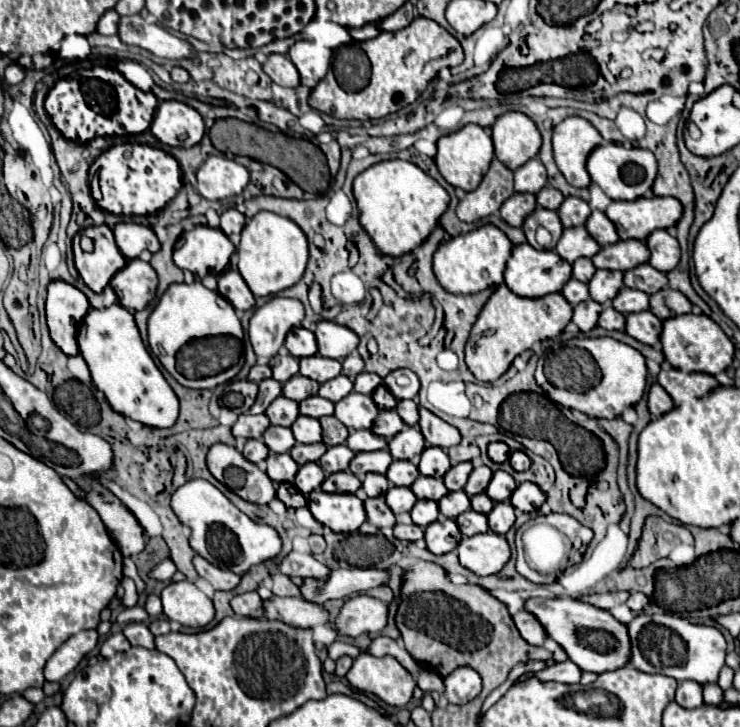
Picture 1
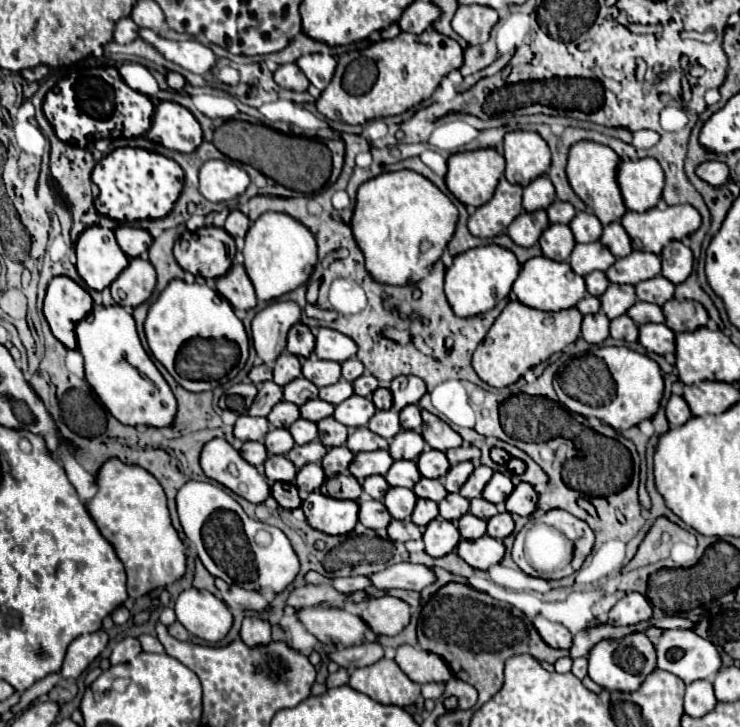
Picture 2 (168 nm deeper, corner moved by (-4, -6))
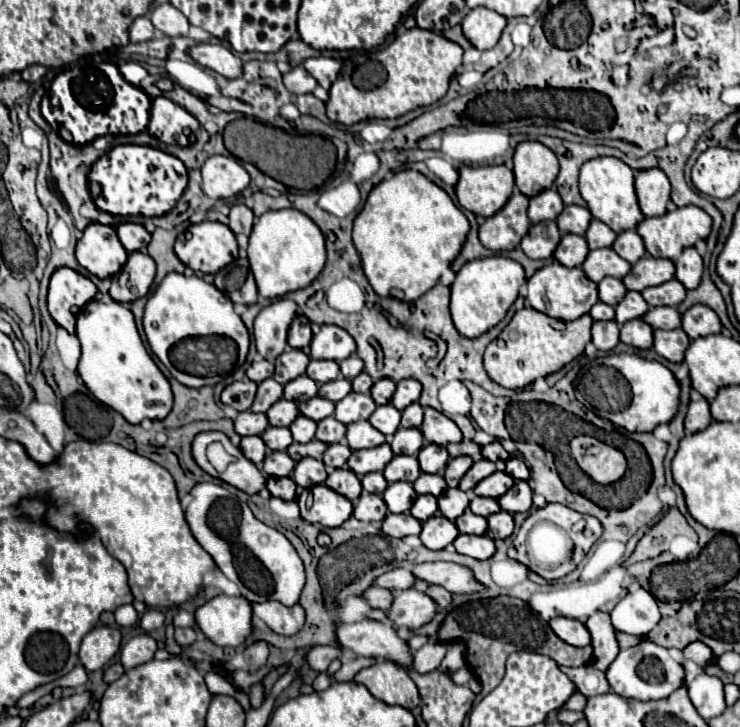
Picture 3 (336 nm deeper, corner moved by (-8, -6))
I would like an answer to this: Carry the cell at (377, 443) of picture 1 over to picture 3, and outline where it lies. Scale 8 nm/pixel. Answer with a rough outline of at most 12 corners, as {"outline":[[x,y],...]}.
{"outline":[[369,421],[347,425],[347,443],[353,451],[385,443],[385,435]]}

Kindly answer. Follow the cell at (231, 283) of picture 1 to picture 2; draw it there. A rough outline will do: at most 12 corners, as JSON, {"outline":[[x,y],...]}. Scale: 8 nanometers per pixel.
{"outline":[[243,265],[217,279],[217,291],[235,309],[257,305]]}

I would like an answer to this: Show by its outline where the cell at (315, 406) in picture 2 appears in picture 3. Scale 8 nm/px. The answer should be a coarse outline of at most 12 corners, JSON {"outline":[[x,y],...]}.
{"outline":[[323,397],[299,403],[301,415],[313,421],[333,415],[335,403]]}

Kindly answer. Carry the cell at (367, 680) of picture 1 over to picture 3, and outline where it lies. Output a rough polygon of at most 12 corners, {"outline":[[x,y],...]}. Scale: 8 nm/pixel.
{"outline":[[379,659],[361,669],[355,683],[387,705],[421,703],[411,675]]}

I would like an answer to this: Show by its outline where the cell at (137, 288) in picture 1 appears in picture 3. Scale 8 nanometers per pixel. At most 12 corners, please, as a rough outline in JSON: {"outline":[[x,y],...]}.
{"outline":[[147,253],[129,255],[121,287],[113,275],[109,293],[117,303],[133,303],[149,293],[155,261]]}

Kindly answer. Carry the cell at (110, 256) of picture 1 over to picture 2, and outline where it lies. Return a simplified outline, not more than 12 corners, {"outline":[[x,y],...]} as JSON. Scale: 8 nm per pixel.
{"outline":[[91,225],[75,251],[91,289],[109,287],[129,263],[113,231]]}

